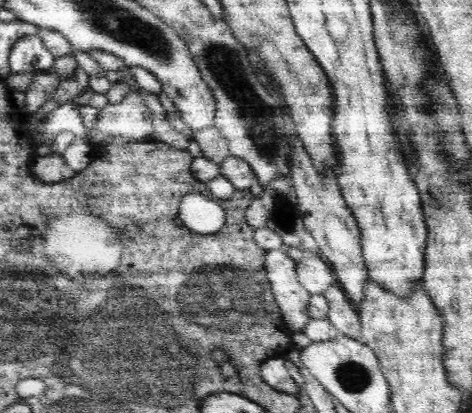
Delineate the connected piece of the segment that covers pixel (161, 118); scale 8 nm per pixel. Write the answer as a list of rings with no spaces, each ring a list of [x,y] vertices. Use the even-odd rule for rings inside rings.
[[[138,89],[137,95],[145,99],[148,103],[150,116],[154,124],[152,139],[165,142],[177,149],[187,149],[192,138],[188,137],[186,133],[176,131],[171,124],[168,123],[166,109],[162,106],[158,95],[144,89]]]

